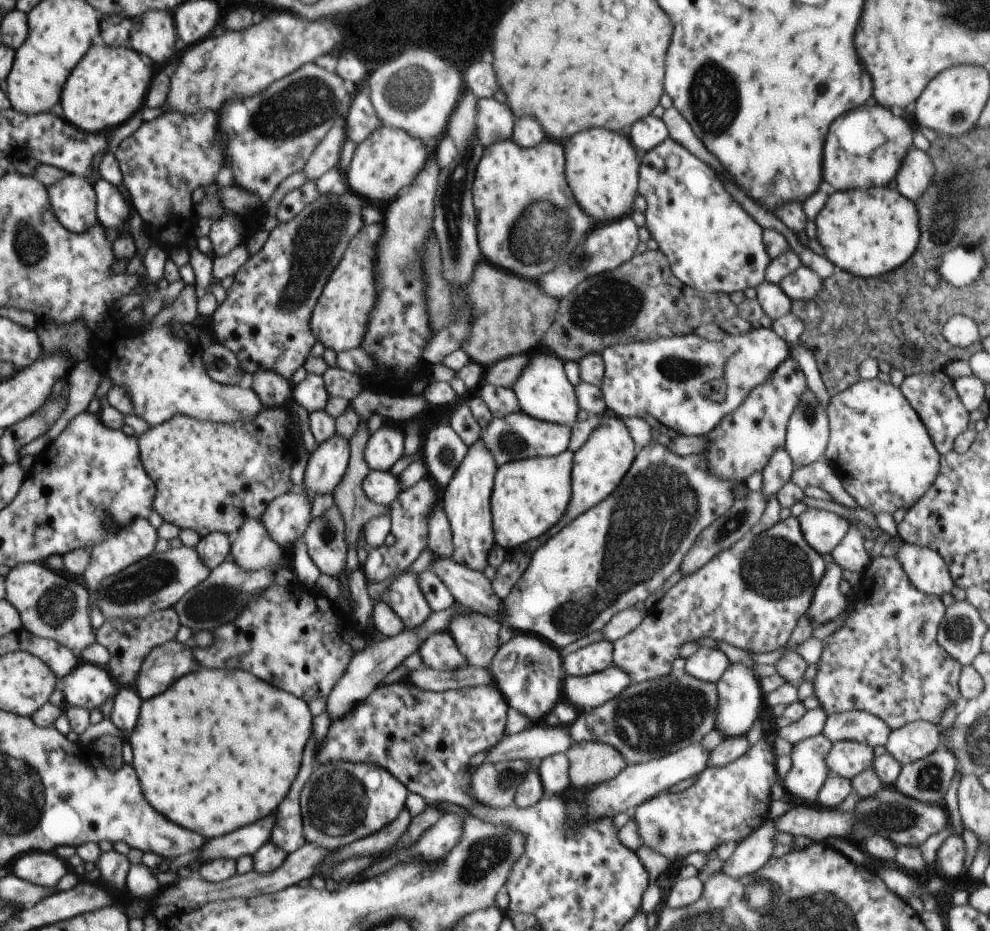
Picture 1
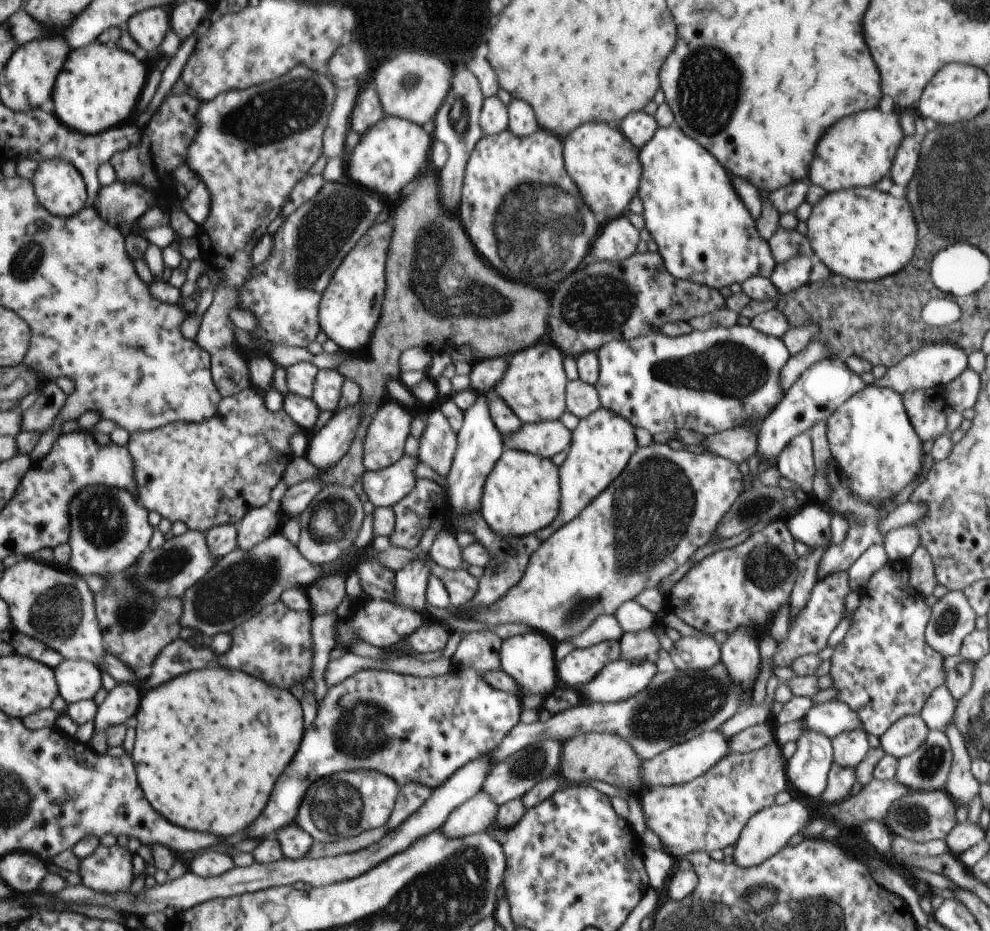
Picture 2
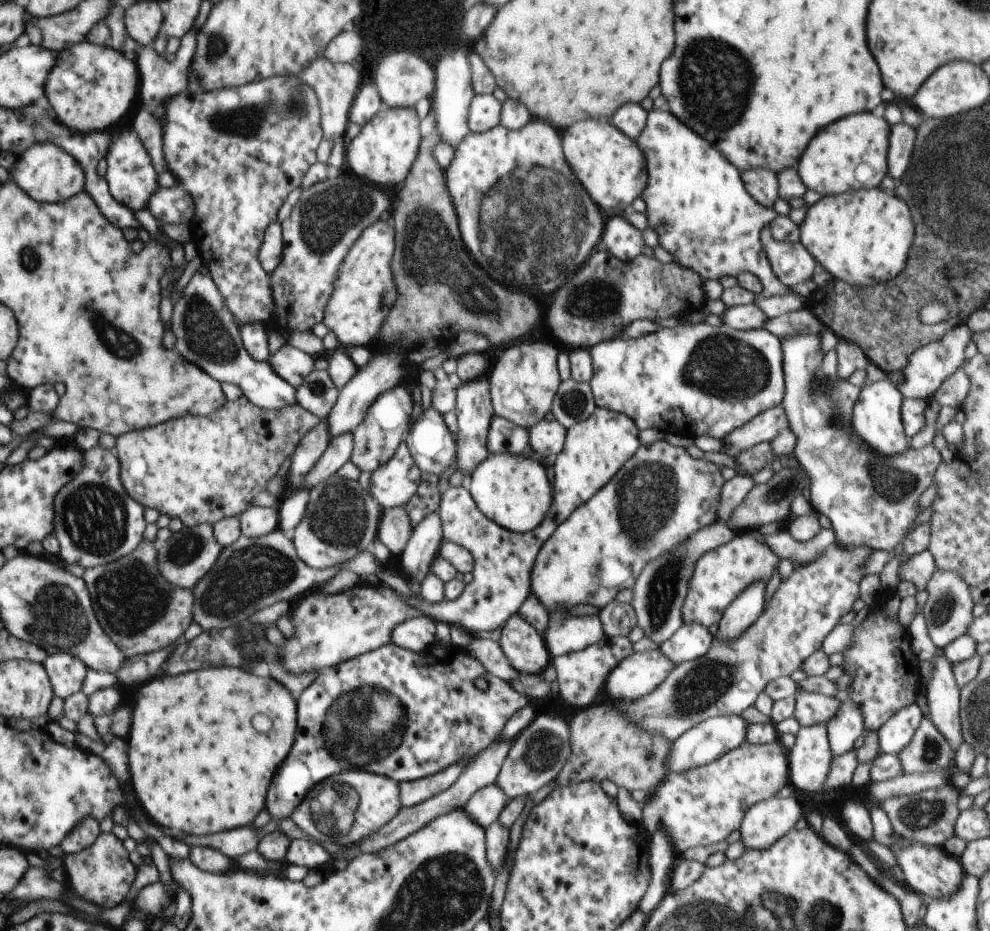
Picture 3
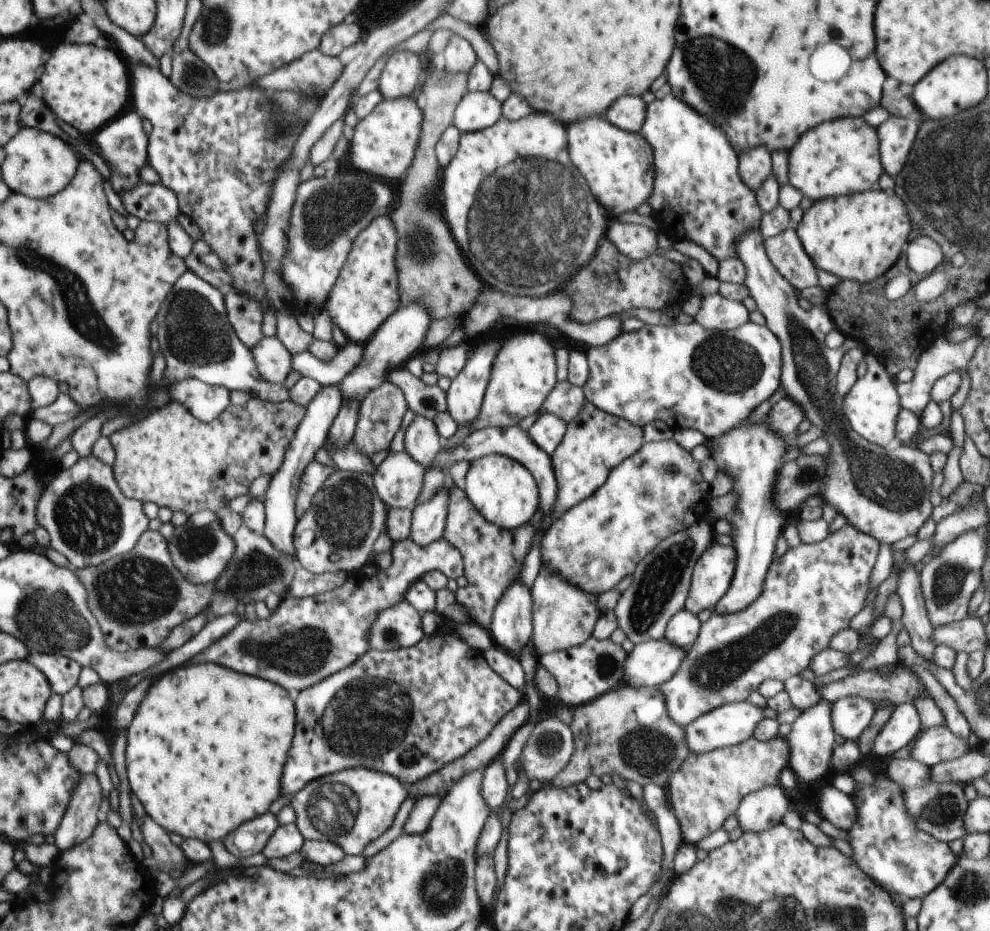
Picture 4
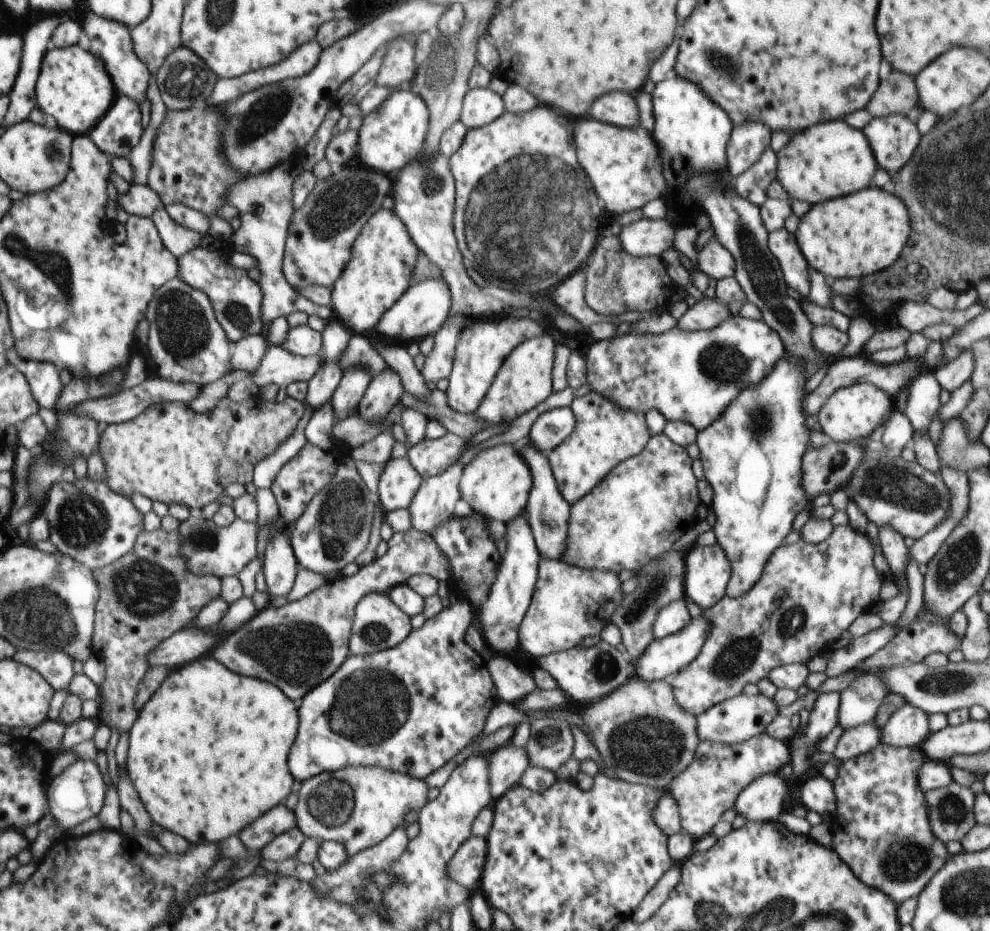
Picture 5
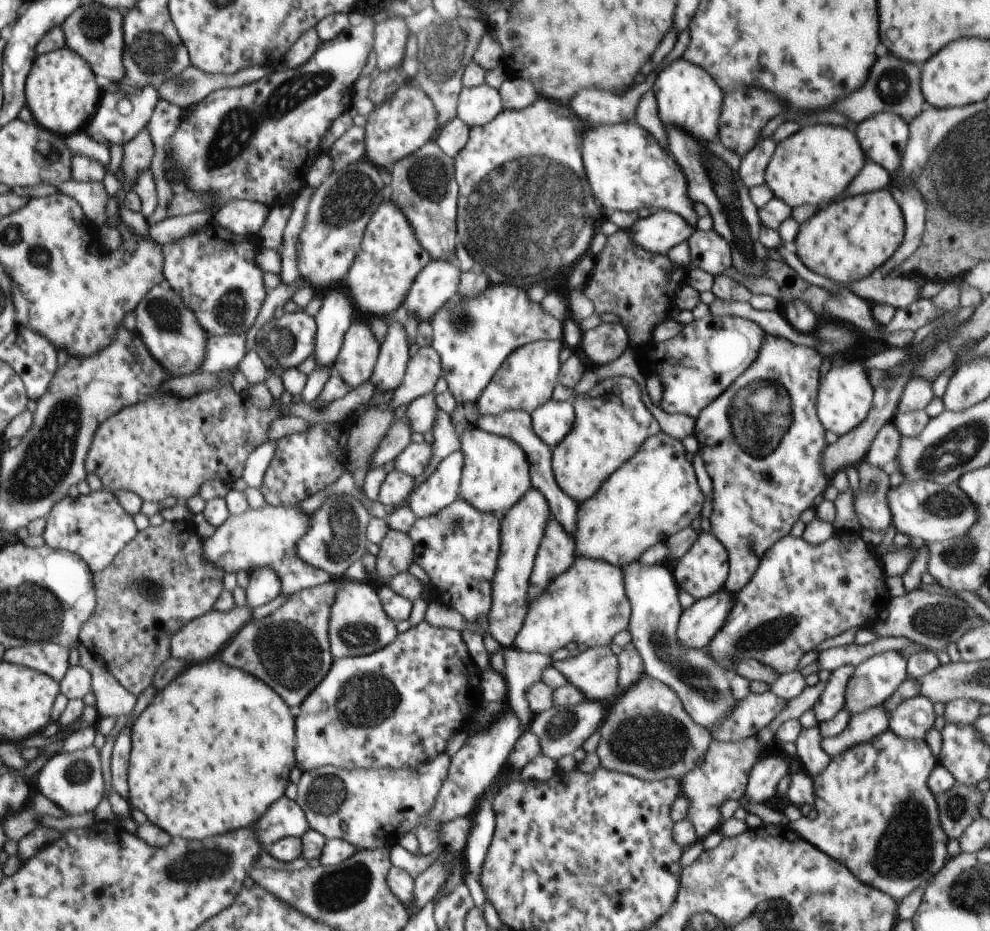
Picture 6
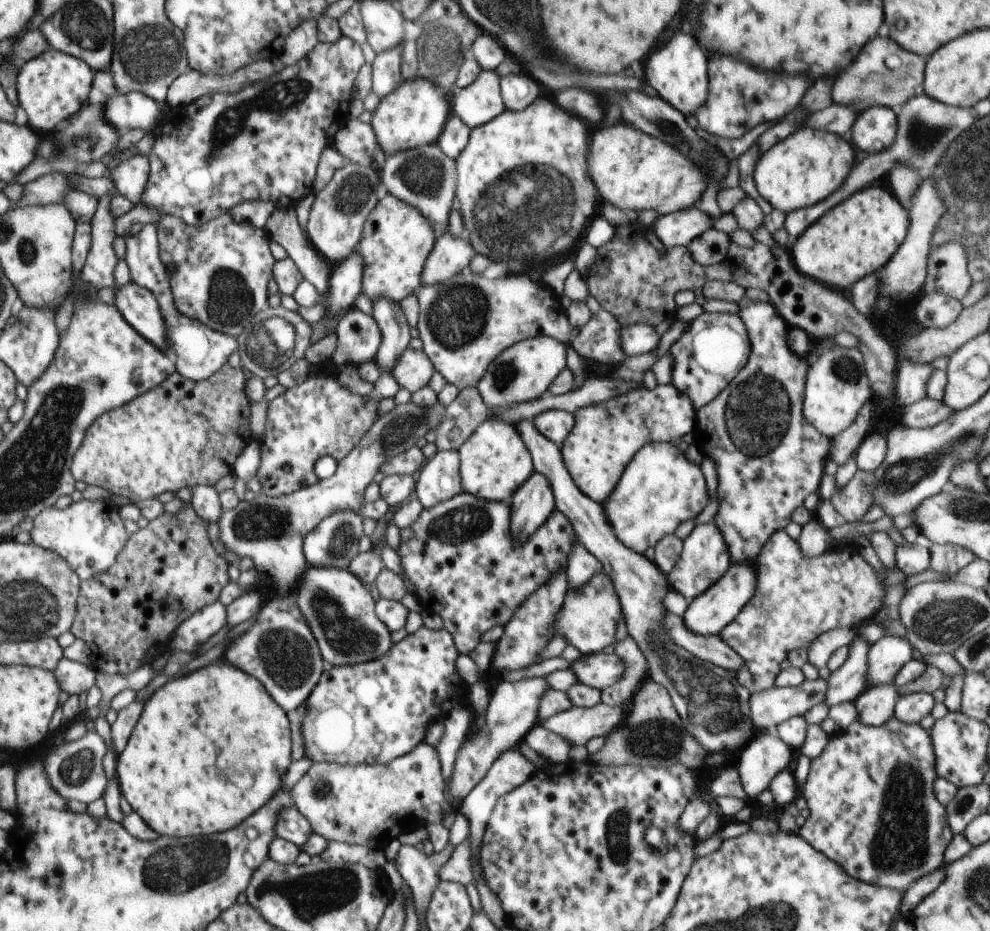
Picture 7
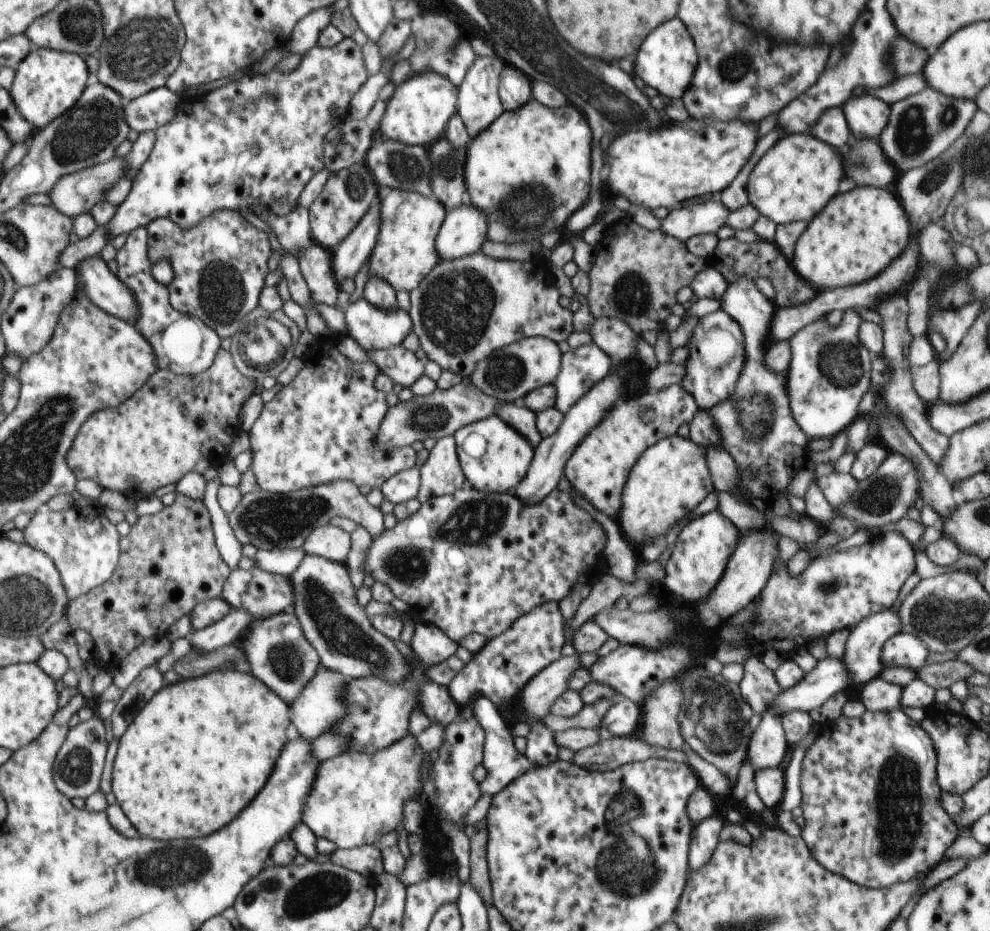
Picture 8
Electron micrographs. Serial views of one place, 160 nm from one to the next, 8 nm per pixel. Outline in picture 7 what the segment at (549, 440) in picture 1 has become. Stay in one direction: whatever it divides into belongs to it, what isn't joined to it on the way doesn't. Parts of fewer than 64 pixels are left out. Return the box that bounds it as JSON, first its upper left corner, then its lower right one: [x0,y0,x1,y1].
[532,409,575,448]

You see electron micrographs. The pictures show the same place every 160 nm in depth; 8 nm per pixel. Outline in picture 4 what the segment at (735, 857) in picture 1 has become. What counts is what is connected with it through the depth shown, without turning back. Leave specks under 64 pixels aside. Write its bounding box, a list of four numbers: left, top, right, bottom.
[735,785,790,833]

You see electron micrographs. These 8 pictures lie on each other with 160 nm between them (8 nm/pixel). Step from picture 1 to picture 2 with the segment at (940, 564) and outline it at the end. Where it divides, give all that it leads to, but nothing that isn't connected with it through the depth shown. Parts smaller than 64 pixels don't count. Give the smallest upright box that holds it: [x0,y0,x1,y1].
[907,544,938,597]

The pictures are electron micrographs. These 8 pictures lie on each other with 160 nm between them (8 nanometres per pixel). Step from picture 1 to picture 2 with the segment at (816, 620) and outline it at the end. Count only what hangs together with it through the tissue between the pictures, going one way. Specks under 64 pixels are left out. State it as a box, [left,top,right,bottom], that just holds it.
[813,456,896,578]

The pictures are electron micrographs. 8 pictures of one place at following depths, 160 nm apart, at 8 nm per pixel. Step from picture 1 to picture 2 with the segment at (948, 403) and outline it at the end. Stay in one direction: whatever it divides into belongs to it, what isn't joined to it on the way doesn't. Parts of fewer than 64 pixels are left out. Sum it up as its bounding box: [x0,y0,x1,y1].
[901,387,946,443]

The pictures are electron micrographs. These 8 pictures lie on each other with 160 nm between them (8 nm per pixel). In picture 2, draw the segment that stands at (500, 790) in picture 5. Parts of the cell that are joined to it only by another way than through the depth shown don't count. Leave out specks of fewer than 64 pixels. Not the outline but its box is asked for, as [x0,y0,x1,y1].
[441,790,498,838]

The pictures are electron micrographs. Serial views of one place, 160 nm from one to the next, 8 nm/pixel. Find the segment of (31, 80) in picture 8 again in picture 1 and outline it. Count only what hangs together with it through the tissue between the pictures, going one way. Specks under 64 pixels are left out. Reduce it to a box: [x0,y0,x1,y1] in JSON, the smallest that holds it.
[59,36,153,133]

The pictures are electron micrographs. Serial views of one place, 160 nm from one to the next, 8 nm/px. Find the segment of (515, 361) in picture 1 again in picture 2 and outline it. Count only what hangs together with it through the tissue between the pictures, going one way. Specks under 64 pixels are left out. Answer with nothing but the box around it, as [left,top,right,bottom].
[470,357,508,394]

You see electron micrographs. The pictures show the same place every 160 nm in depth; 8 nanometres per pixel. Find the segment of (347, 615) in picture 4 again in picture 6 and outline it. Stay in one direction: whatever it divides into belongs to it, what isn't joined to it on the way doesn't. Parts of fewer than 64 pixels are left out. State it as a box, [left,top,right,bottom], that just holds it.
[218,529,416,711]

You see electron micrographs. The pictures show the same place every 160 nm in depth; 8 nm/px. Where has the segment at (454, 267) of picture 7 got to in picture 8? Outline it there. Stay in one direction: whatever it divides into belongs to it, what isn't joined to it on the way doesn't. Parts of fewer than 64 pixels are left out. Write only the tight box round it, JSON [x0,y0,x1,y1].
[435,200,487,261]

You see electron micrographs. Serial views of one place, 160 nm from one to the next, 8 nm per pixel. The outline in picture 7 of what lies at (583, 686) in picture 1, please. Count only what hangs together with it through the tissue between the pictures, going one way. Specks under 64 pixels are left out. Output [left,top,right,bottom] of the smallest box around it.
[683,563,757,635]

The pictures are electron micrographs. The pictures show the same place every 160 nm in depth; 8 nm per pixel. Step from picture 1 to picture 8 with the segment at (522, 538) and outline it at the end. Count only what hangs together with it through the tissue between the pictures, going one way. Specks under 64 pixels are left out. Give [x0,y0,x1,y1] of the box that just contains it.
[454,415,535,493]

